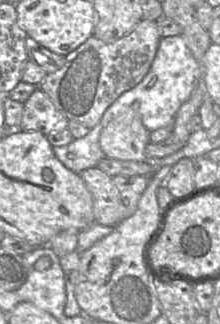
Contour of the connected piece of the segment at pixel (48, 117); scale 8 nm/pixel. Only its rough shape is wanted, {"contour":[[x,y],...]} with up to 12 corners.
{"contour":[[40,88],[23,103],[19,130],[45,135],[69,120]]}

